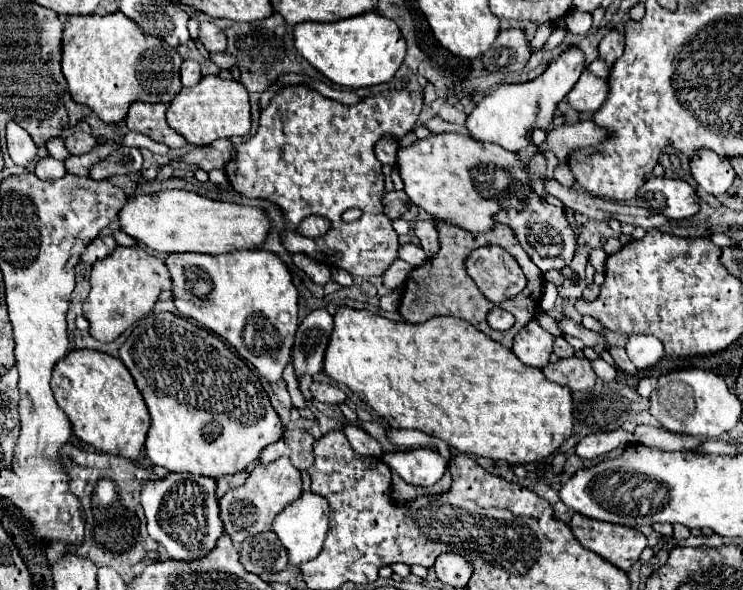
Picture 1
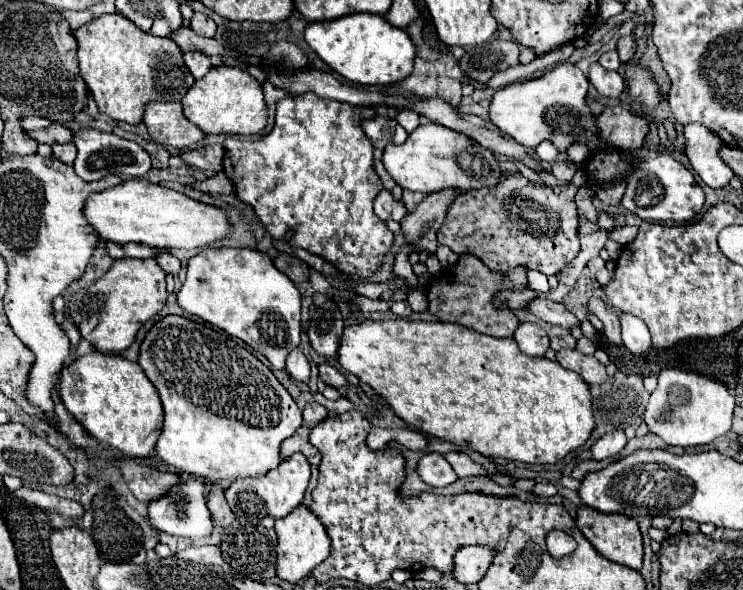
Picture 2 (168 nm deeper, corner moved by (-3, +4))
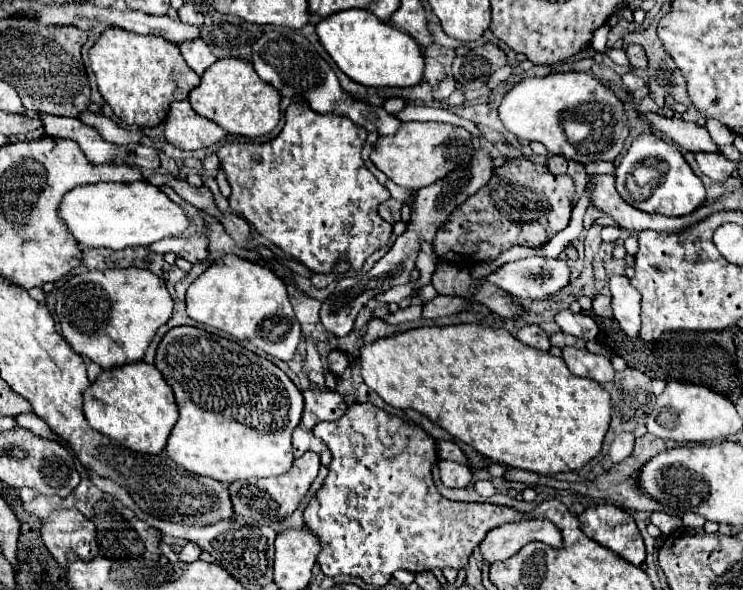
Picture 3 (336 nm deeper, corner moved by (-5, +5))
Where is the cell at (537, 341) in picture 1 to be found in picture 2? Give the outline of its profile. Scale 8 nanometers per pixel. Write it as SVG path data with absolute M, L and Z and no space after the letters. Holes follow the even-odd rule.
M520 323L514 333L514 341L518 343L520 351L528 357L542 357L550 347L546 331L534 323Z

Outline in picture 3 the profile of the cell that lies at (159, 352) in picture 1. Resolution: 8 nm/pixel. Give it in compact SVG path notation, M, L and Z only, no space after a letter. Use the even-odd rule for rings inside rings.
M192 326L172 328L160 342L156 352L156 368L164 380L172 386L180 418L172 428L166 452L184 470L210 476L224 484L232 484L242 478L280 476L290 470L294 462L292 432L302 416L302 392L294 382L270 360L256 356L240 344L204 332Z

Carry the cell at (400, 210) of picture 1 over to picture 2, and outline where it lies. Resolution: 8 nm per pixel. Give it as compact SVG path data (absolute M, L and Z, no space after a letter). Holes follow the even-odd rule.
M382 189L378 193L378 197L374 199L374 213L382 221L390 221L390 219L402 221L408 215L408 209L406 209L406 203L404 201L396 201L390 191Z

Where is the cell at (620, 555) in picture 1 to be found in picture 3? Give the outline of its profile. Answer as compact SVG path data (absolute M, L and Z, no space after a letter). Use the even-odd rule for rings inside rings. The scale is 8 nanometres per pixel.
M598 504L580 514L578 520L582 532L588 538L610 548L630 564L638 568L644 566L644 540L636 528L634 518L626 510L612 504Z

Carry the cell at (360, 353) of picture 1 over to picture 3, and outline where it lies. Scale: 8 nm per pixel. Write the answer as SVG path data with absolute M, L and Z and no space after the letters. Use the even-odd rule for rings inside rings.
M458 324L458 326L444 326L444 328L438 328L438 326L432 326L432 328L416 328L416 330L408 330L408 332L402 332L402 334L396 334L396 336L390 336L390 338L380 338L376 340L374 344L368 344L362 348L360 352L360 358L362 358L362 378L364 382L376 392L382 396L382 400L394 408L400 408L400 410L406 410L406 408L412 408L412 410L418 410L422 414L426 414L432 422L436 422L438 426L442 426L446 432L450 432L456 440L462 440L466 442L468 446L472 446L476 452L480 452L482 456L490 458L492 462L498 462L498 464L506 464L510 468L522 468L522 470L530 470L530 472L536 472L540 476L552 476L552 474L558 474L558 472L574 472L574 470L580 470L584 468L594 456L600 454L602 450L602 442L604 442L604 436L608 432L608 426L610 426L610 412L612 412L612 406L610 406L610 394L598 384L594 382L592 378L580 378L580 376L574 376L566 362L562 358L556 358L552 356L550 352L540 352L536 348L530 348L530 346L524 346L522 342L518 342L510 332L506 332L504 328L488 328L488 326L478 326L478 324Z

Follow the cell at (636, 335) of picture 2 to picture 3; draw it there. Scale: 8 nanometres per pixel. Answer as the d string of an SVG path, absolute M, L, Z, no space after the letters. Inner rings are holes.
M626 276L610 278L610 294L612 294L612 310L614 318L620 322L622 330L628 336L640 334L640 292L630 284Z

